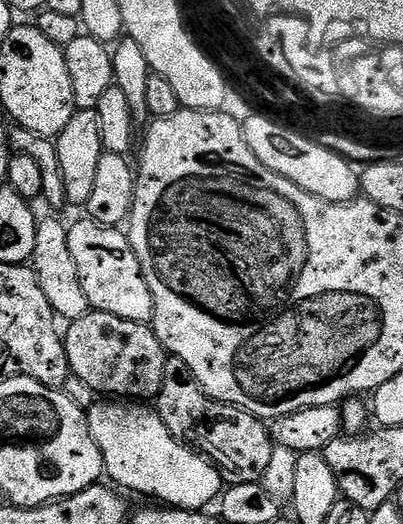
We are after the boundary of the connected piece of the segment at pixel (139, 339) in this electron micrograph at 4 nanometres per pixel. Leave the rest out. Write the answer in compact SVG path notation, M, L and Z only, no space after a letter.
M92 310L78 320L68 322L62 337L71 377L82 380L82 384L90 384L96 395L112 400L154 400L159 396L166 351L149 323L122 320L122 316L110 316L110 312Z

